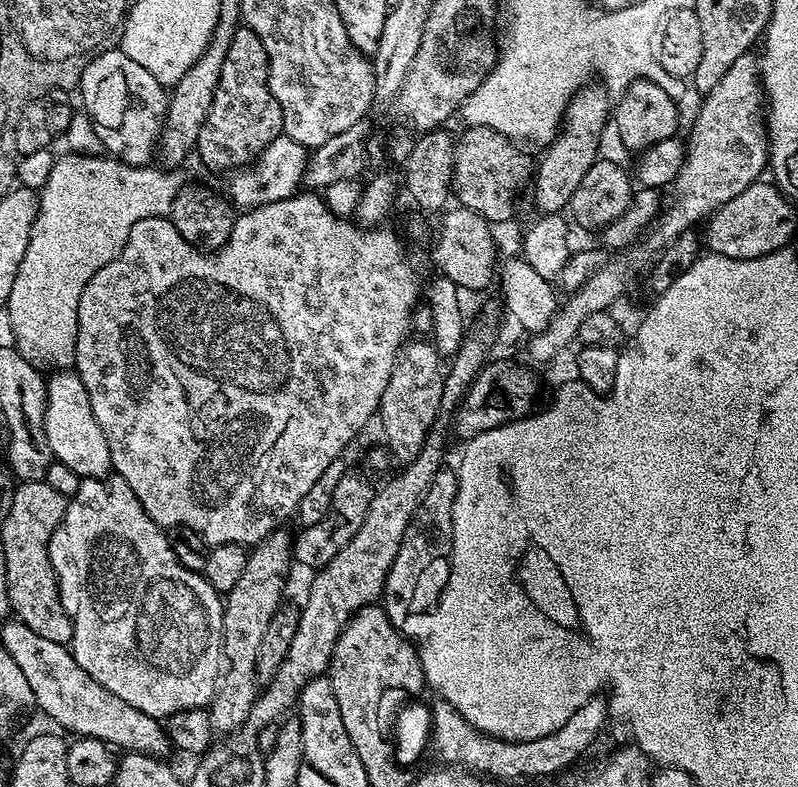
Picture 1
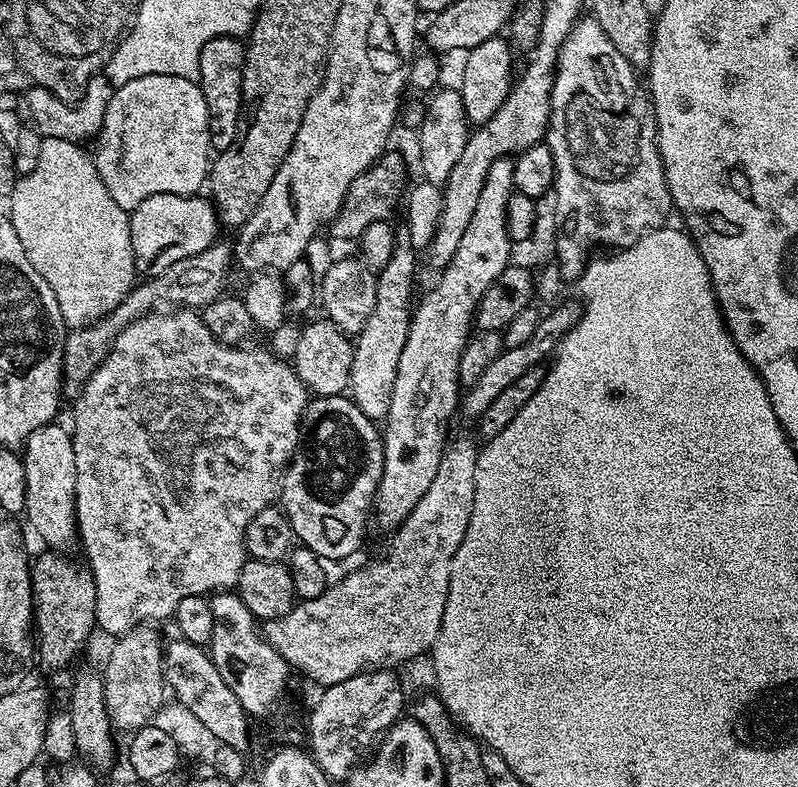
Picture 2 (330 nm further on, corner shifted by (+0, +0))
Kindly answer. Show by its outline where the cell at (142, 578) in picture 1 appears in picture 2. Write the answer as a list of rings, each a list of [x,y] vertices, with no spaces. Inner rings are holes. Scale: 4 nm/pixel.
[[[53,422],[34,430],[22,449],[24,465],[26,466],[26,506],[24,512],[32,523],[32,528],[45,540],[47,547],[52,550],[67,549],[71,540],[77,539],[76,531],[76,471],[74,470],[74,446],[72,434],[60,422]]]

